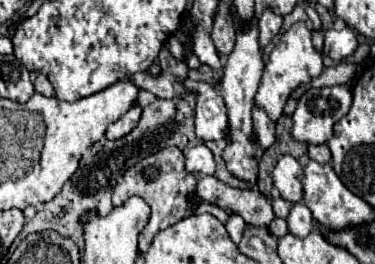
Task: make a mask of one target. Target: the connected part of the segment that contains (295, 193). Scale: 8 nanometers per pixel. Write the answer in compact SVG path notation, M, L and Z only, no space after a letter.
M283 156L273 170L273 184L281 192L281 198L289 202L299 202L303 198L301 188L301 166L293 156Z

